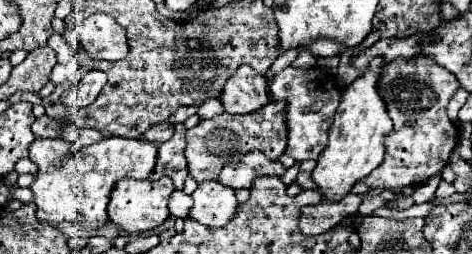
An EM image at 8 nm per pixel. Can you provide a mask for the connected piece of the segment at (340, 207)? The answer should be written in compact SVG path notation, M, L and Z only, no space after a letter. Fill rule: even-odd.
M349 193L347 197L343 197L337 203L333 203L333 201L321 201L319 205L305 207L303 215L301 215L301 231L305 231L307 235L325 233L333 225L341 223L343 217L355 215L357 209L359 209L359 205L361 205L361 197Z

